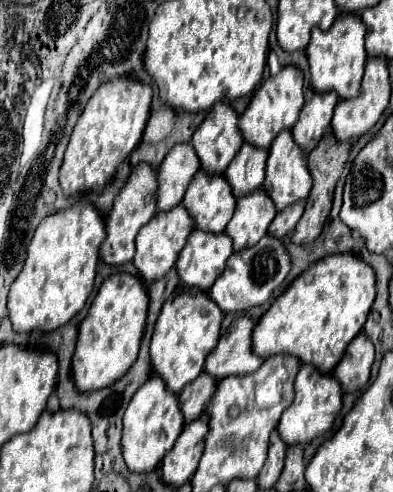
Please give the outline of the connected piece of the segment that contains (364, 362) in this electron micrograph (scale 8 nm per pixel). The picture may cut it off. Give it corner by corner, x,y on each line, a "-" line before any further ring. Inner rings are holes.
360,333
346,349
342,361
336,365
334,375
340,379
344,391
362,389
370,379
370,367
374,363
374,347
372,341

